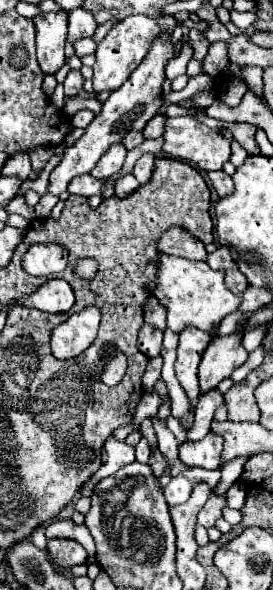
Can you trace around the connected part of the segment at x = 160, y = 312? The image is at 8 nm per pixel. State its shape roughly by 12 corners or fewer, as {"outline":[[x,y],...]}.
{"outline":[[152,297],[144,307],[146,323],[164,331],[166,307]]}

